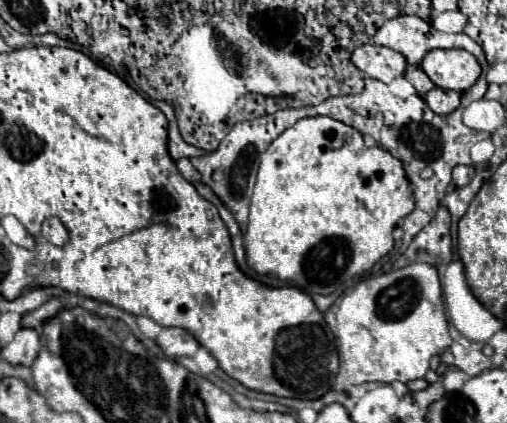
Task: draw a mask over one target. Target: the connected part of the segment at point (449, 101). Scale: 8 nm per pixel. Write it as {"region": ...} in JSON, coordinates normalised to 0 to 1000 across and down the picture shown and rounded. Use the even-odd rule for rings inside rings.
{"region":[[[854,206],[834,234],[842,239],[842,248],[846,248],[850,262],[858,262],[862,272],[882,272],[882,267],[890,267],[890,262],[897,262],[905,253],[909,225],[901,215]]]}

